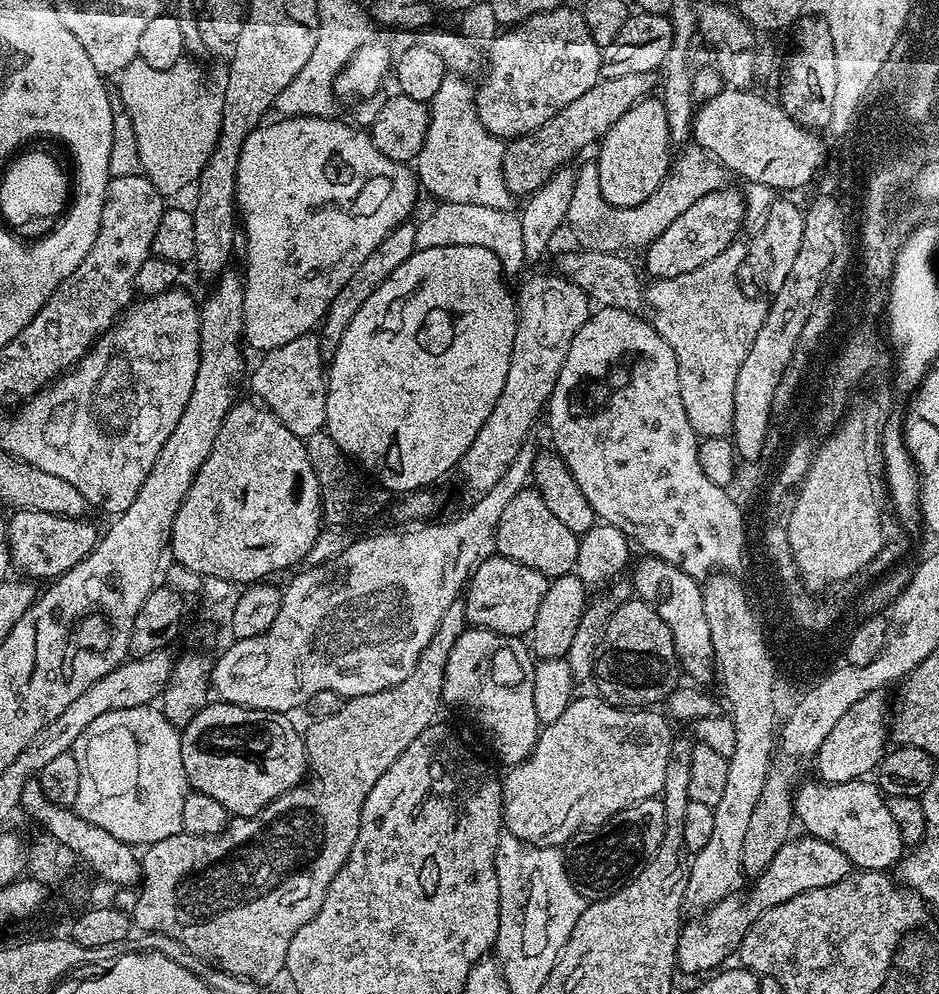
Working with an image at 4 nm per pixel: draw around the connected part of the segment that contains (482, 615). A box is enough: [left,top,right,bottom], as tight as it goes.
[462,555,549,637]

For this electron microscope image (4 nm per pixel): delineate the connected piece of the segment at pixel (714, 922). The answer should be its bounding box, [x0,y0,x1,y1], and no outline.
[676,834,854,973]

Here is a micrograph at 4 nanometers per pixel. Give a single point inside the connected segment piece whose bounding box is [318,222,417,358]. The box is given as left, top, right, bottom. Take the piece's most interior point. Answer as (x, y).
(394, 249)

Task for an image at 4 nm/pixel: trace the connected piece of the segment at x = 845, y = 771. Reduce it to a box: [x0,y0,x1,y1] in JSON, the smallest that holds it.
[816,691,886,784]

